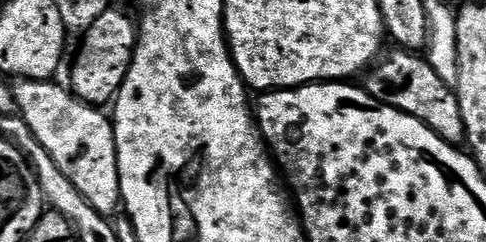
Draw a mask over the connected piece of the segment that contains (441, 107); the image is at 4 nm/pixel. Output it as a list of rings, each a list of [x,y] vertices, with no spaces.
[[[394,49],[394,52],[388,55],[379,58],[365,72],[364,90],[379,103],[416,117],[421,123],[432,128],[437,135],[441,135],[446,142],[461,144],[466,137],[466,126],[460,113],[457,90],[444,82],[440,73],[436,73],[436,69],[432,69],[429,58],[401,49]]]

